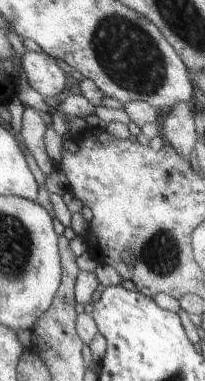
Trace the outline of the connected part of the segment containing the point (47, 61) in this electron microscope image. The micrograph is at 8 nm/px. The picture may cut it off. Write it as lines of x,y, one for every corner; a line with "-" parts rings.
27,50
21,57
22,77
44,97
55,97
66,90
66,73
54,57

